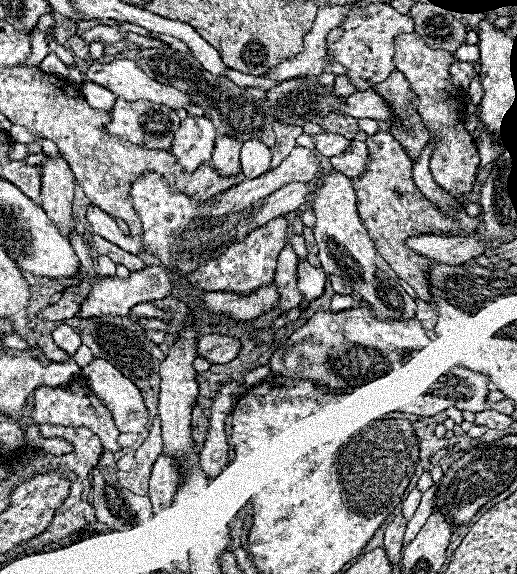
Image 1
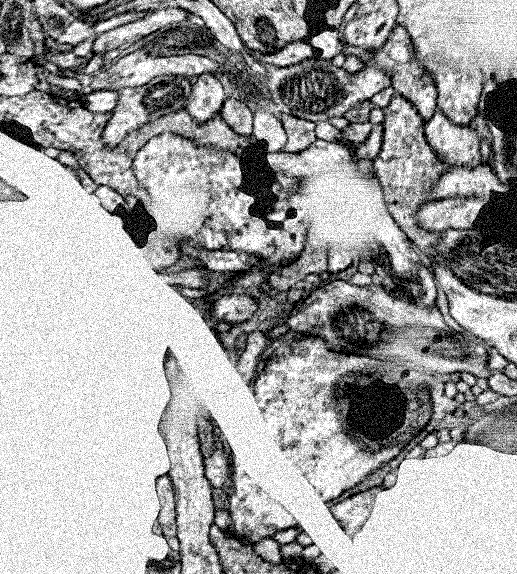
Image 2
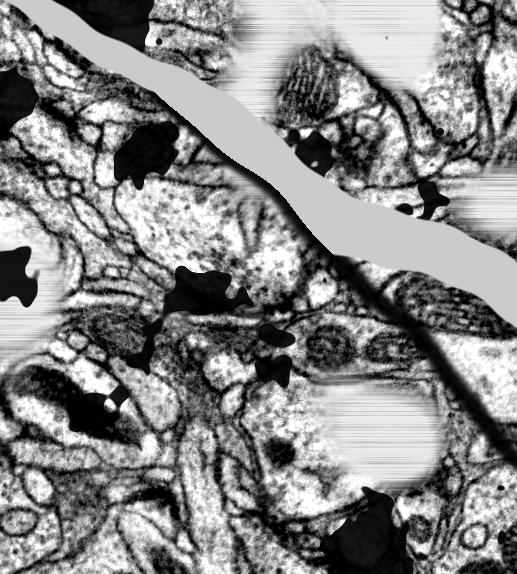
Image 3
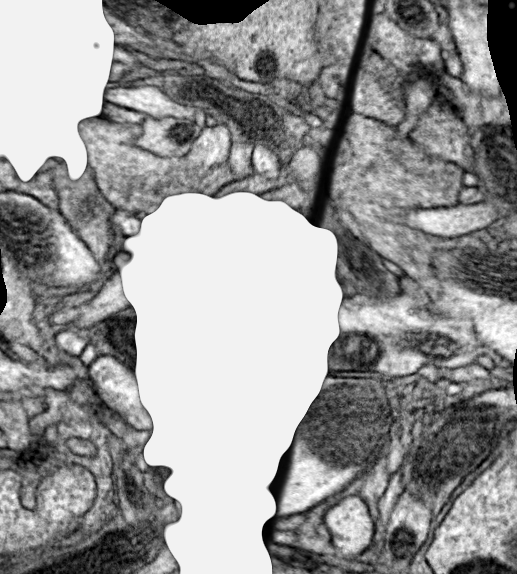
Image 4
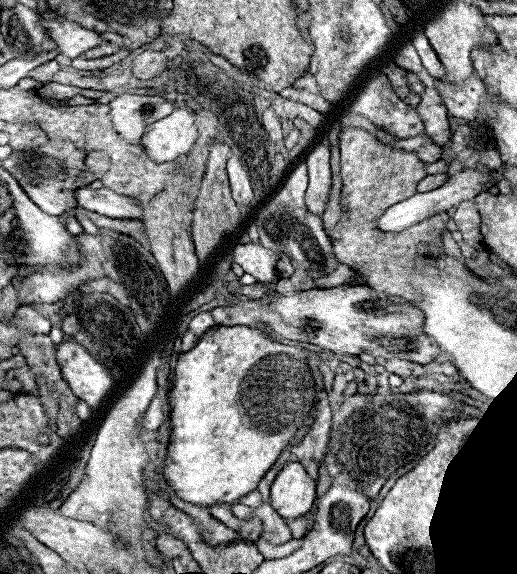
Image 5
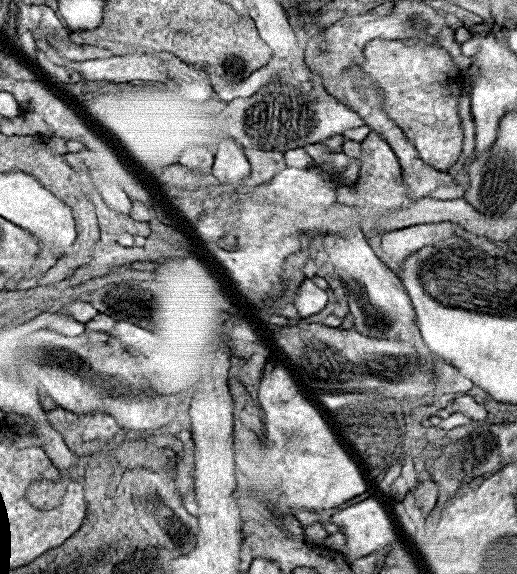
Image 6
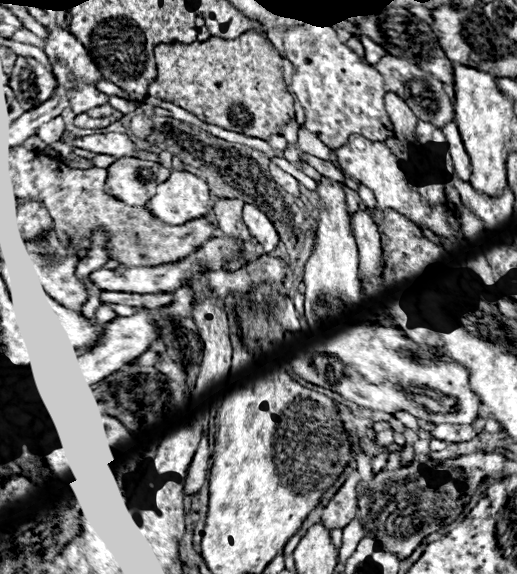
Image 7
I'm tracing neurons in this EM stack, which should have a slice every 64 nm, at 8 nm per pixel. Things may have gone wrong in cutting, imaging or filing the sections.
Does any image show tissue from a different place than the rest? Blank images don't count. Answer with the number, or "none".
none

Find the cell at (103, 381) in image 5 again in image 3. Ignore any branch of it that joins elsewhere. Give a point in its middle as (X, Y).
(159, 403)

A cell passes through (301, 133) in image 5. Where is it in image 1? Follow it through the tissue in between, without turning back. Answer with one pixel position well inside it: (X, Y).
(345, 245)

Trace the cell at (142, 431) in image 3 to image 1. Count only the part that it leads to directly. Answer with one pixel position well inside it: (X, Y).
(74, 406)

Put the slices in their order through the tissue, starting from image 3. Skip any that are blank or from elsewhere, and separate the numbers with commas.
3, 6, 2, 1, 4, 7, 5

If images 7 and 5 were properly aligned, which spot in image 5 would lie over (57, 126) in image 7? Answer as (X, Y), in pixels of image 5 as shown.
(53, 69)

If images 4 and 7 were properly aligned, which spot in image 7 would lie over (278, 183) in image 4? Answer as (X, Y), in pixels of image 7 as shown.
(276, 247)

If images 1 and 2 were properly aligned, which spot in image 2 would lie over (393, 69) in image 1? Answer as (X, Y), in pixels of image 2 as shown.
(398, 29)

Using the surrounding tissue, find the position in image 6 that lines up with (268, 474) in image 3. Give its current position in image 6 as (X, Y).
(278, 452)

